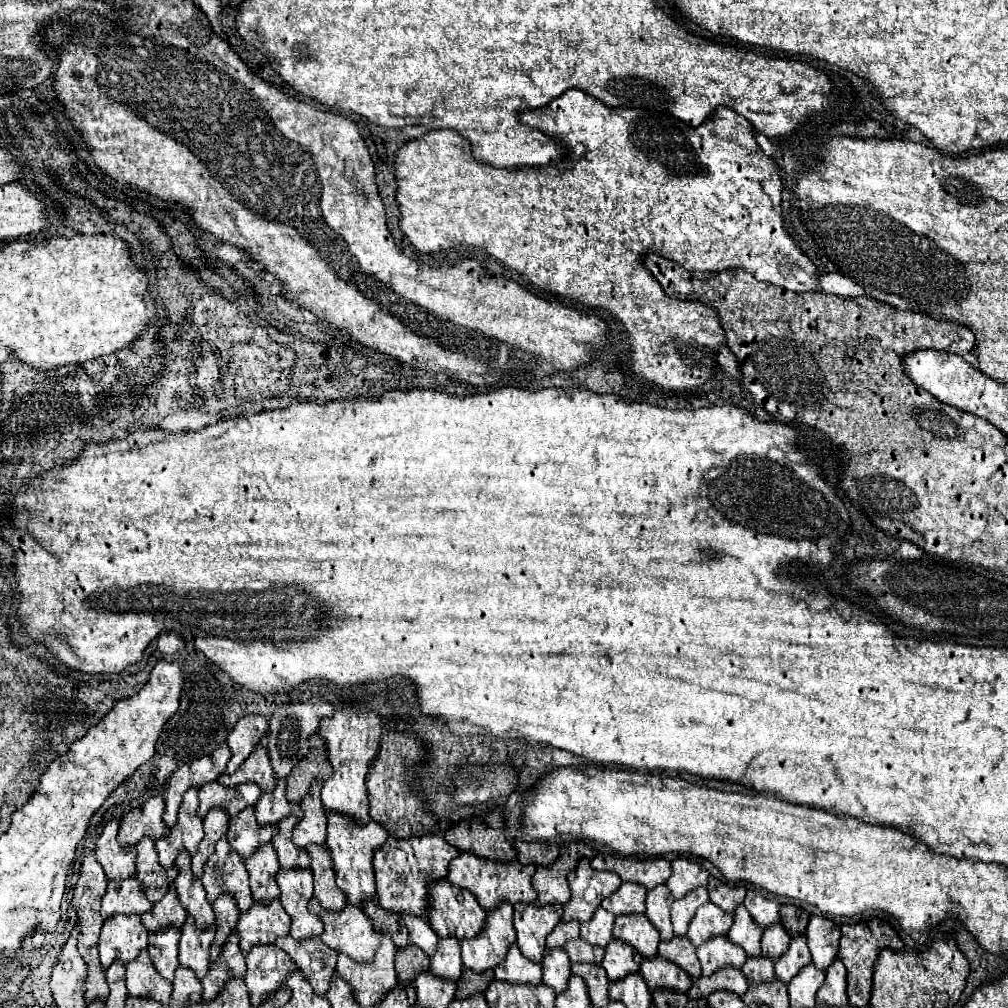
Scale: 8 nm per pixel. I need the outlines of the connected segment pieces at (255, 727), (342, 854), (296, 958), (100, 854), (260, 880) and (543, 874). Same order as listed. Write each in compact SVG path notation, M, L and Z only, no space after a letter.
M248 715L246 719L240 719L234 727L234 731L228 735L226 745L232 753L228 767L226 767L226 775L232 775L244 759L248 759L248 755L254 751L254 747L258 745L260 737L266 733L268 727L268 719L260 717L260 715Z
M328 815L328 851L334 863L336 871L336 885L346 895L346 903L354 907L362 907L364 901L370 901L376 897L376 883L374 883L374 869L372 869L372 857L378 847L382 847L388 839L388 831L368 821L366 825L356 825L352 819L344 819L344 815Z
M288 935L276 939L274 945L290 955L290 959L312 985L314 993L324 997L324 993L328 991L328 983L334 975L338 955L334 955L334 951L330 951L330 947L326 947L320 939L306 939L304 943L298 943Z
M110 821L100 839L96 841L96 861L102 865L108 879L128 879L136 875L134 869L134 853L136 851L122 851L118 843L118 829L120 821Z
M266 843L266 847L260 847L250 859L246 859L246 869L250 875L250 889L254 903L268 905L274 899L278 899L280 891L274 877L280 865L274 855L274 847L270 847L270 843Z
M578 841L568 845L568 849L554 861L552 867L538 867L532 877L532 887L538 893L538 899L534 905L544 907L552 903L568 903L570 901L570 889L566 875L572 871L574 863L578 863L578 849L582 847L582 857L594 857L596 851L590 849L586 843Z

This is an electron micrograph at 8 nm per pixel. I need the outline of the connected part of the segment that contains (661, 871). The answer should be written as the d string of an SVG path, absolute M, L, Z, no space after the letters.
M600 853L596 855L590 865L598 871L612 871L622 881L632 881L644 885L648 891L656 885L662 885L672 875L670 861L668 859L650 859L650 861L638 861L632 857L612 855L612 853Z

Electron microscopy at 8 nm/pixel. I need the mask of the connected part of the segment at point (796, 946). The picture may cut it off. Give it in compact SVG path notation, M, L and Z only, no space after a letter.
M798 935L798 937L792 939L790 949L780 959L776 959L776 963L774 963L776 979L782 981L782 983L790 983L790 979L802 967L806 967L810 963L812 963L812 957L810 957L810 949L806 945L806 937L804 935Z

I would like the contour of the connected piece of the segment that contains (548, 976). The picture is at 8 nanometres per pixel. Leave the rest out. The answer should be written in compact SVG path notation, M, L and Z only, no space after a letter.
M564 949L546 951L542 969L544 969L544 983L548 987L552 987L556 991L556 995L562 993L570 979L570 959L568 959L566 951Z

